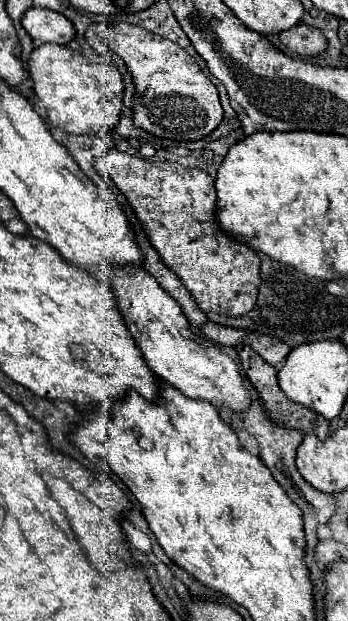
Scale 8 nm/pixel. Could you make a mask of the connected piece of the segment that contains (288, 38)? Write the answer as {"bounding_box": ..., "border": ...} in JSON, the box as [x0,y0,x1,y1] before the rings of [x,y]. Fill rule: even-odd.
{"bounding_box":[279,22,327,56],"border":[[[303,22],[291,30],[281,32],[279,38],[291,52],[295,52],[299,56],[317,56],[327,48],[325,36],[317,28],[307,26]]]}

